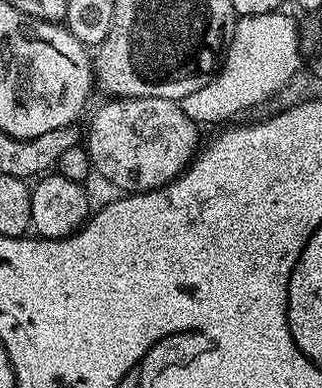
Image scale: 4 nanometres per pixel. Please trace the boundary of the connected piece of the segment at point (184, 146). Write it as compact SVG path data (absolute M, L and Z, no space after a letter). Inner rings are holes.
M120 99L111 101L91 119L91 128L85 131L85 146L91 158L92 168L99 171L123 193L155 191L172 183L196 158L201 146L200 128L180 109L174 99Z

